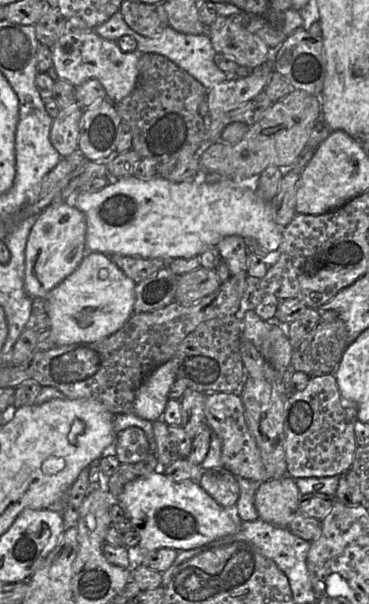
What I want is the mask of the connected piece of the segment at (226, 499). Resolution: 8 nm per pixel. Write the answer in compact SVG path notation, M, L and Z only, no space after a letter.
M205 470L199 484L219 505L233 511L240 495L240 487L236 476L229 470Z

